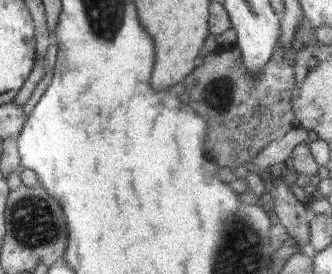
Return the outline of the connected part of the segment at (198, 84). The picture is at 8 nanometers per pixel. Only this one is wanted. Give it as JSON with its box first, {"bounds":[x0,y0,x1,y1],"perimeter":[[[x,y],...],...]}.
{"bounds":[184,46,297,169],"perimeter":[[[236,46],[216,48],[203,59],[204,62],[184,78],[184,90],[190,96],[192,110],[208,124],[205,156],[219,167],[234,169],[251,163],[269,142],[282,140],[297,125],[292,110],[292,91],[296,84],[294,67],[279,46],[258,78],[246,72]]]}

